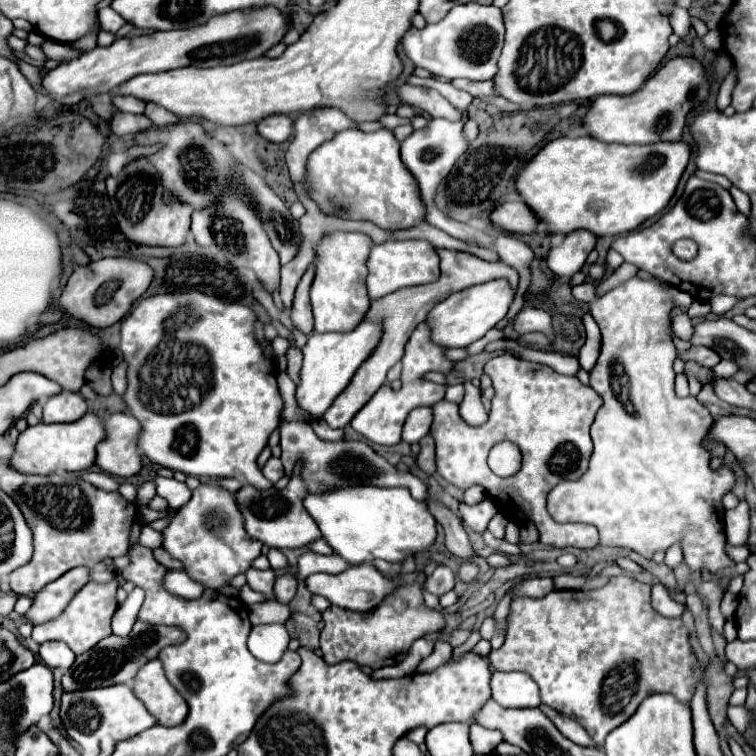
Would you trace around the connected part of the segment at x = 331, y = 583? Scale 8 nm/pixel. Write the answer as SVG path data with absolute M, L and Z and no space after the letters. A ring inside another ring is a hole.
M354 565L348 567L346 571L338 573L338 575L328 575L328 573L314 573L306 579L306 587L310 593L314 595L322 595L326 597L332 605L338 605L342 609L350 609L350 611L372 611L374 607L378 607L380 601L384 601L384 597L392 595L392 591L396 591L396 583L392 581L392 577L376 571L372 565Z

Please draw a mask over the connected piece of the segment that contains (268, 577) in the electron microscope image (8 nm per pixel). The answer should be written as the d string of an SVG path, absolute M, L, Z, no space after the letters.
M250 567L244 575L246 575L248 585L250 585L254 591L266 593L268 599L274 599L274 597L272 597L272 585L274 585L274 571L272 571L272 569L268 569L268 571L258 571L258 569Z

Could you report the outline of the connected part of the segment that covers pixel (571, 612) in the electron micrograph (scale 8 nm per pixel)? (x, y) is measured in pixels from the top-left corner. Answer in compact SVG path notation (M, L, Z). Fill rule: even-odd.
M620 575L620 577L612 577L604 587L600 589L592 589L592 591L558 591L554 589L552 593L548 593L546 597L542 599L528 599L528 597L520 597L520 599L514 599L512 605L510 605L510 617L508 617L508 629L506 629L506 641L504 645L498 649L498 651L490 651L488 655L488 661L490 661L490 667L494 671L524 671L528 673L540 687L540 699L542 703L550 705L552 709L556 709L558 713L566 715L566 717L572 717L576 719L586 731L588 735L592 737L594 745L598 749L602 749L604 745L604 737L620 727L626 719L630 719L636 709L640 707L640 703L648 697L648 695L654 695L654 693L670 693L674 695L680 703L690 703L694 691L696 691L696 685L700 681L700 675L702 675L702 669L696 665L696 657L692 653L692 645L690 645L690 633L688 629L684 627L684 623L680 619L668 619L668 617L662 617L658 611L652 609L650 605L650 585L644 585L632 577L626 577L626 575ZM620 663L628 663L630 667L634 667L632 671L638 671L638 673L608 673L612 671L614 667L618 667Z

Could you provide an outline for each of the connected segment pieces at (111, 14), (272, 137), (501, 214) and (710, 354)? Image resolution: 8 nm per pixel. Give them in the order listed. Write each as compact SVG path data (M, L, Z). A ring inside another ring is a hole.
M104 7L98 11L98 19L100 19L100 27L104 31L110 31L110 33L116 33L126 21L122 19L122 15L118 15L112 7Z
M270 115L256 123L258 133L270 143L282 143L292 135L292 121L286 115Z
M502 201L494 207L490 213L490 223L506 233L518 233L518 235L528 235L534 233L540 221L524 207L522 201Z
M692 347L688 353L680 353L680 357L684 361L696 361L704 367L716 367L720 363L720 355L716 355L716 351L706 349L706 347Z

